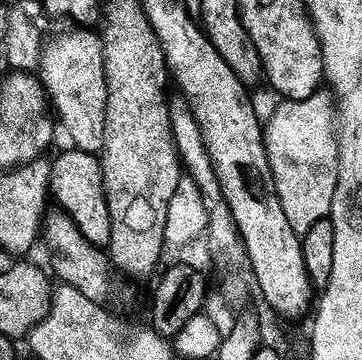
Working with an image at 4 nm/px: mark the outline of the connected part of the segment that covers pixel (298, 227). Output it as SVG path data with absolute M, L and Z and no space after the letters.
M329 92L312 94L307 100L281 100L278 103L269 122L267 118L263 126L265 151L287 224L291 224L300 236L315 224L315 220L328 218L331 196L335 196L335 180L339 176L335 103Z

